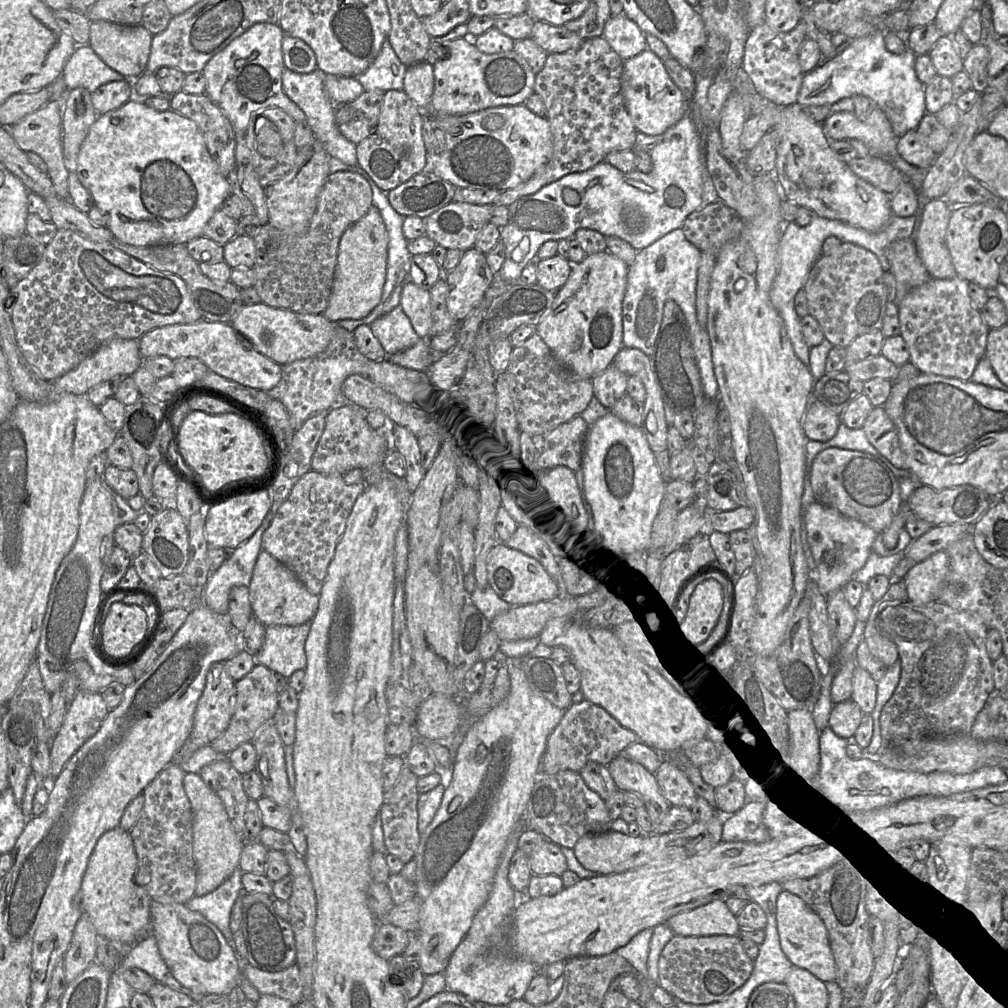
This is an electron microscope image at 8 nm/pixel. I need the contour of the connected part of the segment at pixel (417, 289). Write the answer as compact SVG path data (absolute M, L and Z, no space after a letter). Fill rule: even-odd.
M409 281L403 287L400 305L418 336L420 338L430 336L432 327L430 291Z

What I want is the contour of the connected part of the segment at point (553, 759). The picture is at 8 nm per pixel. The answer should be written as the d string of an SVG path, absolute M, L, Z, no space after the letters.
M587 700L573 703L548 738L541 761L540 775L553 775L565 770L580 772L588 762L607 766L638 740L638 736L633 731L622 726L604 708Z

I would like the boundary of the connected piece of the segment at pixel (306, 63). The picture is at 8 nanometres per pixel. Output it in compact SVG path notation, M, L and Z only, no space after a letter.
M284 35L282 53L285 68L296 73L311 73L317 68L317 60L311 47L299 38Z

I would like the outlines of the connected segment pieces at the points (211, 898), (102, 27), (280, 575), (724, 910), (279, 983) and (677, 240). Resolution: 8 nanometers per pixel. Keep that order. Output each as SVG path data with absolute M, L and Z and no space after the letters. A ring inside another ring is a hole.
M236 868L231 876L213 892L204 896L194 895L185 906L200 913L215 925L233 950L236 950L233 934L229 928L230 913L242 892L241 876L244 872Z
M105 20L91 21L89 46L109 67L134 80L147 69L153 35L142 25L122 25Z
M264 550L257 557L248 589L253 615L265 627L311 622L318 609L319 595L310 593L288 567Z
M717 899L696 909L681 912L667 921L677 936L710 935L739 936L737 915L727 906L726 899Z
M246 964L241 977L242 975L260 995L274 995L287 1000L294 1006L303 999L303 986L297 964L280 972L266 972Z
M682 229L669 232L636 253L634 263L628 268L627 286L622 302L622 344L625 348L638 349L650 357L659 334L664 304L668 300L674 301L681 309L691 332L694 356L698 356L705 397L709 400L719 400L709 335L707 329L699 325L696 316L696 284L700 254L700 251L686 240ZM659 260L664 261L661 271L657 270Z

